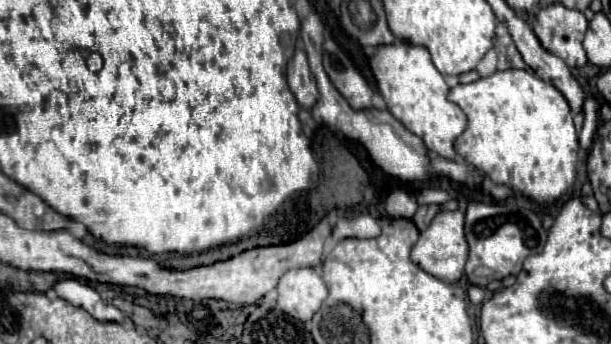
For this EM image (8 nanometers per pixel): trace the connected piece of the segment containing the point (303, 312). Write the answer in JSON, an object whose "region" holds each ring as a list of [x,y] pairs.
{"region":[[[290,269],[278,283],[278,307],[306,323],[322,307],[328,295],[326,283],[316,269]]]}

